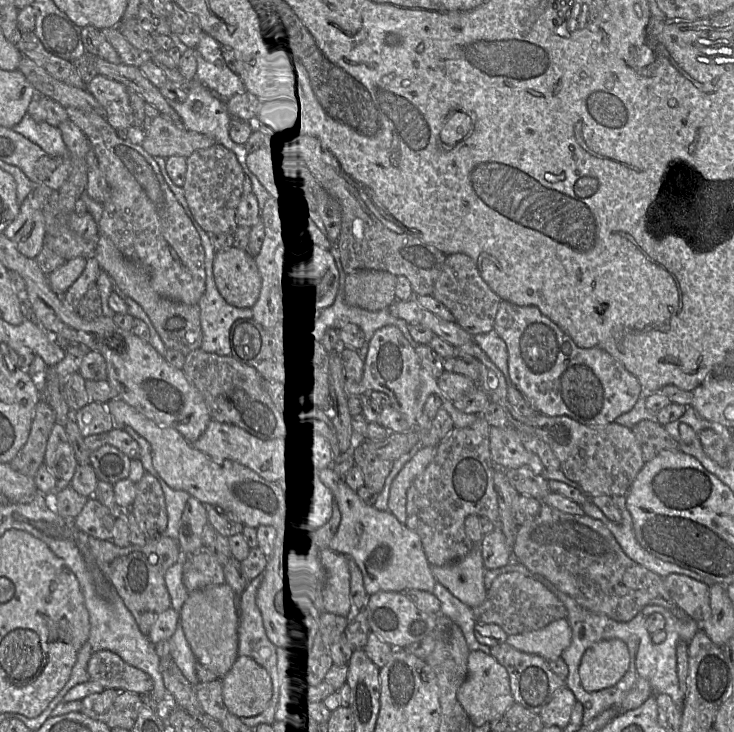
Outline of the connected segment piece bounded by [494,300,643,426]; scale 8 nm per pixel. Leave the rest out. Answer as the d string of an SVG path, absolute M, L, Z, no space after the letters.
M501 300L495 317L494 330L506 343L508 372L512 382L540 414L569 416L587 426L604 426L615 422L618 416L630 411L643 395L638 379L621 362L601 348L579 347L536 306L519 306Z

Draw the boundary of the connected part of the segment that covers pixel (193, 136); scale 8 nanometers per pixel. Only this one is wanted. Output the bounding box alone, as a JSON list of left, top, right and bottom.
[142,114,218,158]

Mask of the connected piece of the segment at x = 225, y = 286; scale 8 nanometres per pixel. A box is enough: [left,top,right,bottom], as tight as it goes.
[213,247,262,308]

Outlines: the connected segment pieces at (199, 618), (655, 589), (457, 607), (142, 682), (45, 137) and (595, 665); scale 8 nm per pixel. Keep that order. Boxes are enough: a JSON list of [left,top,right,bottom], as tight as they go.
[[179,583,239,679],[512,503,689,622],[433,582,490,654],[87,650,153,695],[11,114,70,158],[579,639,629,692]]

